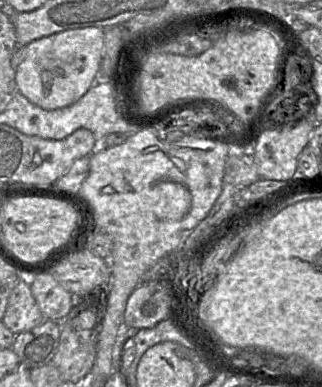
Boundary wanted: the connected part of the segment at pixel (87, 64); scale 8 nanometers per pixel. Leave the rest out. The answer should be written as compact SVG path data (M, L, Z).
M99 27L70 29L30 42L26 46L24 59L16 68L17 91L45 110L55 110L75 103L99 80L103 47L104 30Z

